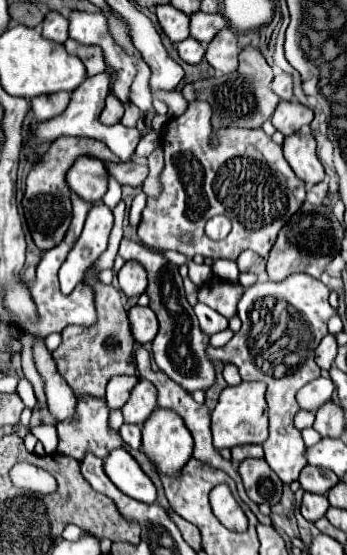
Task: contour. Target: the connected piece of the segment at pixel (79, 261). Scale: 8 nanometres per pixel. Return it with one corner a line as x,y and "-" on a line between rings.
97,202
87,214
81,238
75,242
73,250
69,252
67,260
59,270
63,294
71,294
73,288
79,282
83,282
87,268
107,248
111,226
113,226
113,212
103,202

